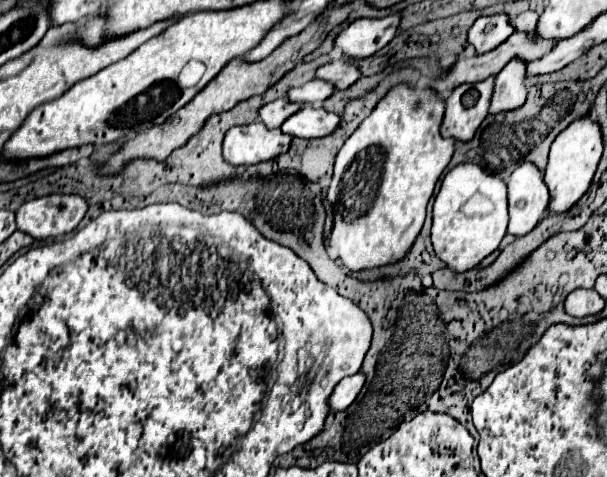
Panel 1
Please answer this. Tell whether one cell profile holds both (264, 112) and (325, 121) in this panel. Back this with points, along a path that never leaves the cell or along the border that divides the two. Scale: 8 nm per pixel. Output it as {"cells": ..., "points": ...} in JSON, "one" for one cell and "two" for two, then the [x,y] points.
{"cells":"two","points":[[280,129],[280,126],[290,116],[292,116],[292,114],[298,112],[298,110],[301,107]]}

